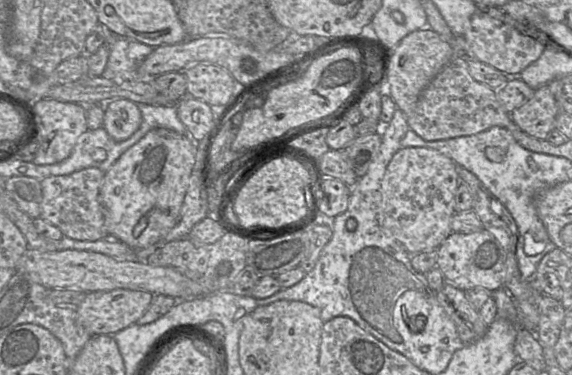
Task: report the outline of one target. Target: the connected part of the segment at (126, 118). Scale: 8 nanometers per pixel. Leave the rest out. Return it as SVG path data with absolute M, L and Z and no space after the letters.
M121 98L104 104L103 128L115 141L130 138L141 123L142 114L137 103Z

